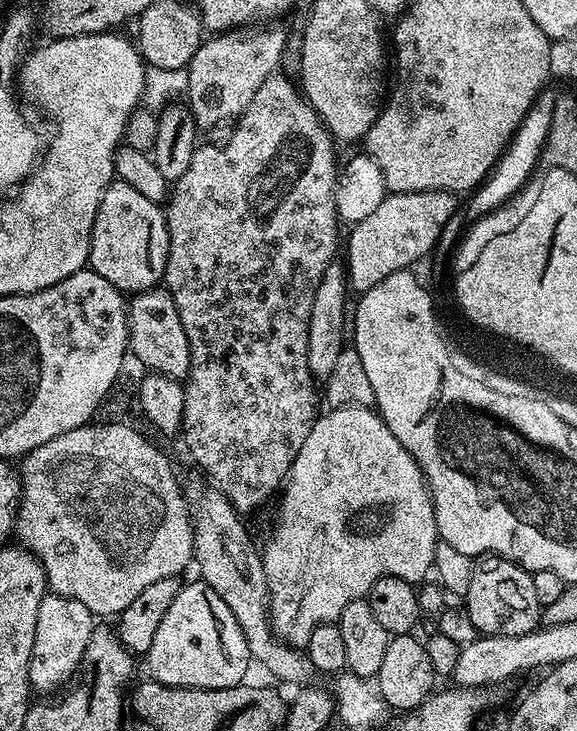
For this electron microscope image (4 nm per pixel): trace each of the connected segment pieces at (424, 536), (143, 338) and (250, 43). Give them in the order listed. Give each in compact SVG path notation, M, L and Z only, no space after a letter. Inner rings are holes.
M358 405L326 412L317 415L288 470L279 493L276 525L264 548L262 544L272 631L278 640L301 650L307 649L310 634L318 626L339 621L348 603L365 599L378 578L393 576L414 586L423 585L436 562L436 545L441 543L428 482L406 446L390 434L390 426L379 412Z
M163 286L147 288L144 292L135 293L127 301L128 310L128 351L137 356L148 372L157 372L172 380L183 381L190 370L190 342L186 338L186 330L182 330L182 318L178 318L178 306L174 306L174 298Z
M245 26L212 34L198 46L186 67L186 104L201 129L224 124L227 120L235 121L244 113L246 106L250 106L254 94L258 94L258 86L279 69L276 67L284 56L284 43L288 36L280 28L268 27L272 26Z

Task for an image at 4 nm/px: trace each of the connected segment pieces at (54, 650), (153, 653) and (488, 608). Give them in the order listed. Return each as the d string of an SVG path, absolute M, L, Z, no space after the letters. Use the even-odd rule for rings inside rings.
M45 594L38 606L38 622L34 626L34 650L30 654L30 670L28 671L28 683L31 691L52 692L56 687L67 685L80 670L82 654L86 650L86 642L90 642L90 634L94 627L94 617L82 602L74 598L65 598L55 594Z
M203 582L185 583L178 598L170 602L166 618L158 625L158 634L146 654L147 675L166 686L179 688L232 688L248 672L250 657L246 638L230 614L230 606Z
M491 554L479 557L472 565L466 611L477 633L486 636L526 635L536 630L542 620L542 605L534 595L532 573L504 556Z

